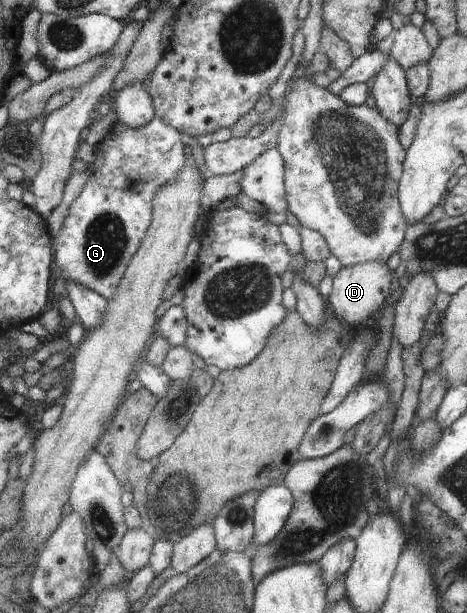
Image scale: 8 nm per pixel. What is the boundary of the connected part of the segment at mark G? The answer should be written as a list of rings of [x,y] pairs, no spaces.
[[[158,114],[144,129],[134,129],[119,122],[96,146],[97,158],[90,166],[90,181],[78,201],[72,205],[60,235],[55,238],[56,263],[64,273],[66,284],[74,279],[74,283],[90,287],[109,301],[116,299],[116,293],[152,227],[157,195],[187,168],[189,156],[184,146],[182,132]]]

